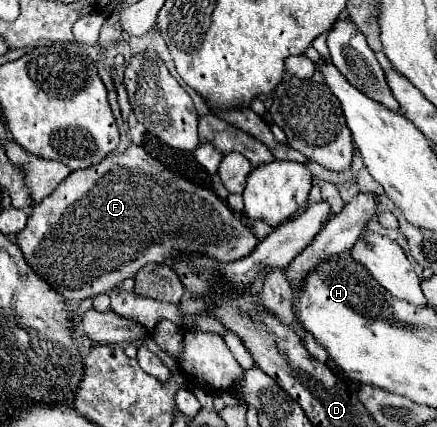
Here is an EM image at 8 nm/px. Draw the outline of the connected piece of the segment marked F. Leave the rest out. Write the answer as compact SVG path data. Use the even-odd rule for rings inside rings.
M130 144L124 154L108 154L100 164L74 170L58 188L38 202L22 232L16 234L26 264L38 272L66 302L82 302L116 288L122 280L132 278L144 264L162 262L172 250L202 252L220 264L230 264L248 256L258 240L234 216L234 212L208 188L200 188L154 160L144 148Z

